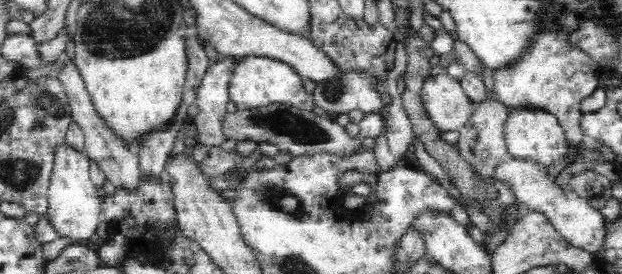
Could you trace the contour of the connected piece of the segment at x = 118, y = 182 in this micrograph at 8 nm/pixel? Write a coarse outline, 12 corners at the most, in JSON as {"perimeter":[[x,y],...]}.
{"perimeter":[[77,64],[58,80],[85,153],[119,191],[137,193],[140,163],[97,115]]}

